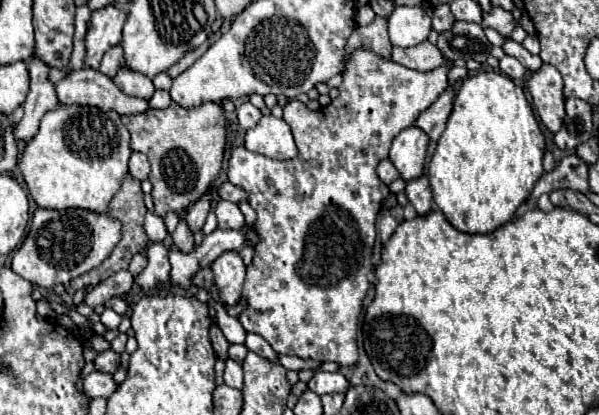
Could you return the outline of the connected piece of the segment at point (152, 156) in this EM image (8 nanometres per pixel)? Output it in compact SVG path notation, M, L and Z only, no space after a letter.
M171 102L171 106L163 110L151 108L143 114L125 116L123 124L129 128L131 134L131 150L143 152L151 162L149 182L153 184L155 214L165 216L169 210L181 214L189 204L197 202L219 176L223 164L223 152L227 144L227 118L219 104L201 104L201 108L193 108L193 112L189 112L187 108L181 108L179 104Z

